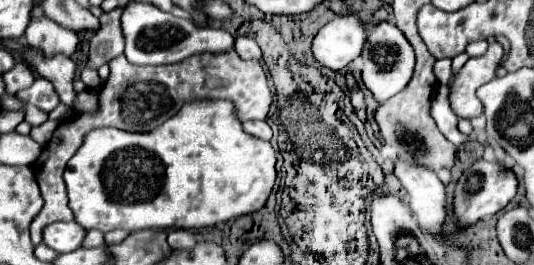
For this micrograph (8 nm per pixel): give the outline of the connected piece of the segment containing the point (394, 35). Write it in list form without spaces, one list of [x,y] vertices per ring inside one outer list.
[[[384,21],[380,23],[372,33],[370,39],[366,41],[366,47],[362,51],[362,59],[364,59],[364,69],[362,69],[362,81],[368,87],[368,91],[374,95],[374,99],[378,103],[390,99],[392,95],[396,95],[398,91],[402,91],[408,81],[412,79],[412,71],[414,71],[414,49],[410,47],[408,39],[402,35],[402,31],[398,31],[396,25]]]

